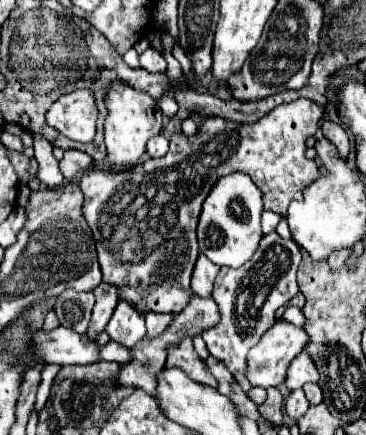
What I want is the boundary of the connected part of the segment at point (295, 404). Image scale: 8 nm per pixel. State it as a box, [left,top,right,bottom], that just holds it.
[285,389,309,419]

